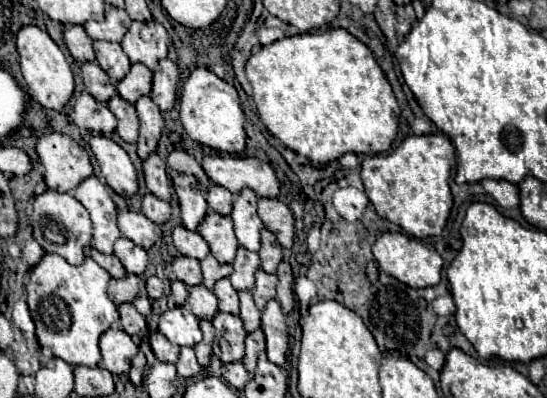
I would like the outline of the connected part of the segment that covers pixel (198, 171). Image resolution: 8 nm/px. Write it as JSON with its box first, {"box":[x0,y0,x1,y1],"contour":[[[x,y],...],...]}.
{"box":[168,151,212,193],"contour":[[[172,151],[172,153],[168,155],[168,165],[170,165],[174,171],[178,171],[178,173],[194,175],[194,177],[198,179],[198,187],[200,187],[202,193],[206,193],[206,191],[210,189],[212,181],[206,177],[206,173],[204,173],[204,169],[200,167],[200,163],[198,163],[194,157],[190,157],[186,151]]]}

